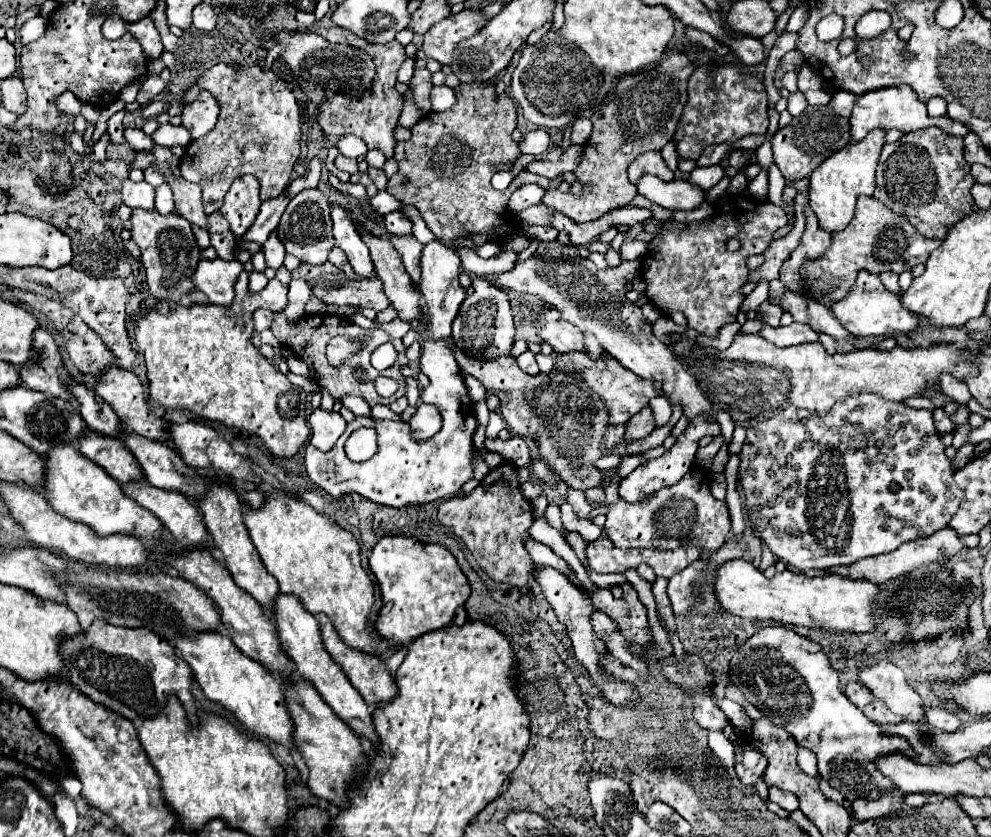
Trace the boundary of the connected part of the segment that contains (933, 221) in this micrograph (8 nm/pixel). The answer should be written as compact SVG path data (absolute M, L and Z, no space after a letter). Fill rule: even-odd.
M929 127L883 145L873 197L891 211L905 215L927 239L943 239L947 231L971 211L973 197L969 191L973 183L971 165L963 157L963 139L947 135L939 127Z

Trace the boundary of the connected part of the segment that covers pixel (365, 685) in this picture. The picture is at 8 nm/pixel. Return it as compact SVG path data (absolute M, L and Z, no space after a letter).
M319 615L317 619L319 619L319 625L321 625L321 635L323 635L323 645L325 645L325 649L329 651L329 655L333 657L333 661L343 667L347 679L349 679L349 681L353 683L353 687L363 695L363 699L365 699L367 703L371 703L373 707L379 707L381 703L389 703L391 699L395 699L395 695L397 695L399 689L397 689L395 679L391 677L387 665L385 665L379 657L375 657L375 655L371 655L371 653L361 653L361 651L357 651L357 649L349 649L349 647L339 639L339 635L335 635L335 631L333 631L333 627L331 627L331 623L329 623L329 619L327 619L325 615Z

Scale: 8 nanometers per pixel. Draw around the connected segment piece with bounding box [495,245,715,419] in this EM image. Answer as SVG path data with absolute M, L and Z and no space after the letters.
M563 245L557 255L535 255L529 257L523 263L517 263L513 271L501 273L495 279L495 285L501 289L513 289L521 293L531 293L553 305L561 317L573 325L577 325L581 331L591 333L597 337L597 341L603 345L603 349L617 359L623 367L633 371L635 375L643 379L661 381L663 395L669 403L679 403L683 409L683 415L687 419L695 419L697 415L705 415L709 419L715 419L713 405L705 399L703 391L697 387L697 381L683 369L683 365L675 359L669 347L661 343L653 331L651 325L645 321L641 307L627 301L625 291L625 279L635 277L641 273L641 261L623 261L619 267L613 269L597 269L593 261L587 257L581 257L573 253L573 247Z

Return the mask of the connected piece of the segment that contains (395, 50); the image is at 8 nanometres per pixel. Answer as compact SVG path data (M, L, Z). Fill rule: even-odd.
M349 37L349 43L353 47L365 49L369 55L373 55L373 61L377 65L377 77L373 83L373 89L367 91L363 97L349 97L349 95L339 95L339 93L329 93L327 101L319 107L319 125L325 135L331 137L341 137L341 135L355 135L367 143L369 149L379 149L387 159L393 157L393 147L395 147L395 137L393 129L397 125L401 107L403 107L403 97L395 91L397 83L397 73L403 61L407 59L405 49L397 43L383 43L383 45L369 45L361 37Z

